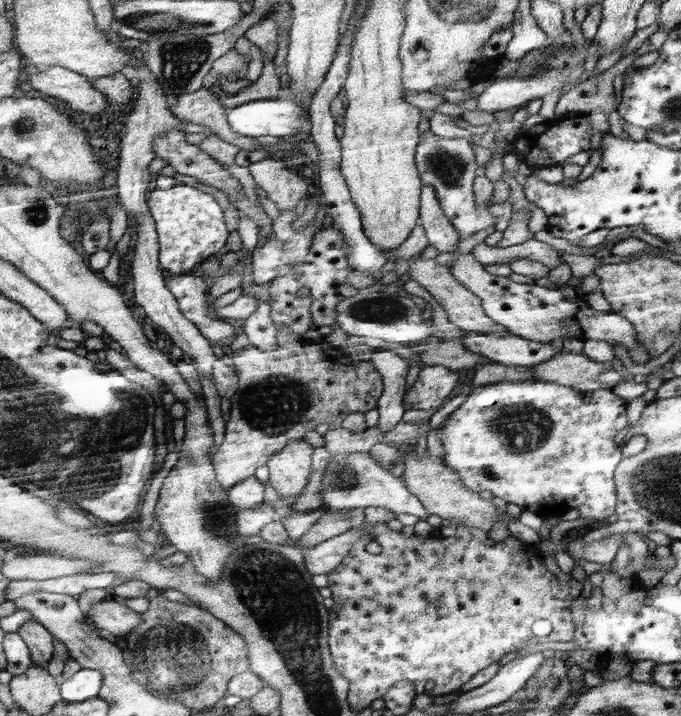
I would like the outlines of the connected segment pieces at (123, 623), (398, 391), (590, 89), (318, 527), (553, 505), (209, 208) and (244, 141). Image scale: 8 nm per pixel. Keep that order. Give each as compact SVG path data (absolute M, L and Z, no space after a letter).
M113 597L94 605L85 616L92 624L95 624L96 628L108 630L110 634L120 638L124 638L128 632L135 630L142 621L142 614L130 610L123 601Z
M387 349L372 352L371 360L384 379L385 391L379 400L376 410L379 412L378 424L375 426L382 432L392 430L404 414L403 399L406 392L406 375L409 362Z
M635 52L622 57L615 65L599 73L597 77L590 77L582 83L574 84L574 88L560 96L556 112L566 114L568 111L574 111L590 114L602 111L606 115L612 114L618 107L612 80L614 76L624 73L632 66L634 56Z
M348 510L330 511L325 513L303 534L298 540L297 545L302 548L310 548L330 540L333 536L346 532L351 526Z
M524 381L524 382L501 382L497 384L483 385L476 387L468 394L464 403L458 409L448 416L445 426L440 429L440 440L444 445L445 455L444 464L453 468L472 492L480 493L488 490L493 496L498 496L506 502L512 502L535 512L543 519L552 516L562 516L568 510L579 510L580 517L587 518L590 522L607 519L608 516L615 514L617 486L614 486L612 476L615 476L614 470L620 464L620 448L614 442L614 436L620 432L620 428L626 429L626 402L612 394L613 390L599 389L590 392L577 392L566 385L558 385L548 381Z
M154 185L150 188L147 197L149 211L155 220L157 227L157 237L159 244L159 264L167 274L186 274L196 266L204 263L206 258L214 257L214 254L226 244L228 238L228 228L224 226L224 216L222 208L211 194L196 190L192 186L176 186L169 189L158 189Z
M202 87L200 90L191 94L182 94L182 97L176 97L177 104L170 112L184 122L184 124L200 124L212 131L216 137L221 140L237 146L239 149L262 149L263 145L256 142L256 138L240 136L230 130L226 122L226 110L222 106L220 98L210 89Z

